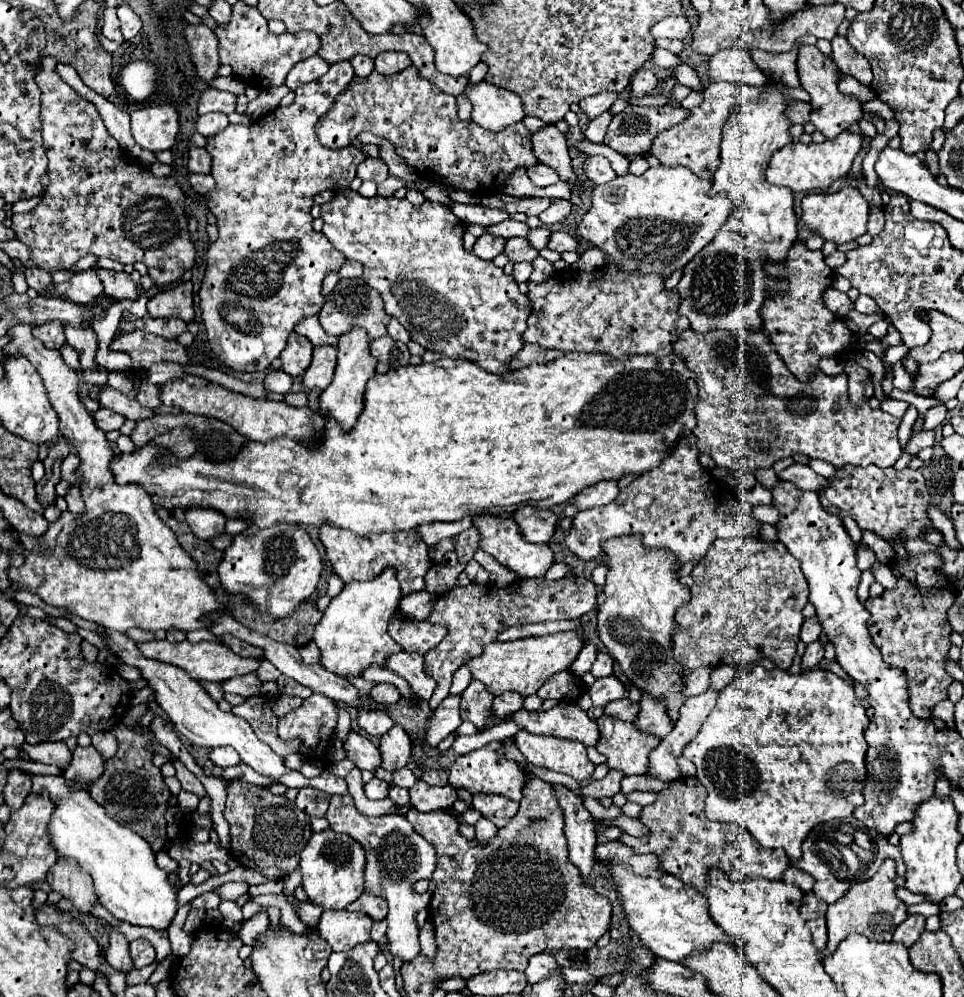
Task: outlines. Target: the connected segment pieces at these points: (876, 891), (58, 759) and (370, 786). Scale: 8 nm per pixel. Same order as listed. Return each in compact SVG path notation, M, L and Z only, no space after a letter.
M886 859L882 867L876 871L876 875L864 883L854 883L844 897L840 897L836 903L828 905L826 923L828 923L828 945L822 951L822 955L834 953L840 941L844 941L850 933L860 933L868 939L876 941L892 941L892 933L906 919L906 903L896 897L896 861Z
M46 741L46 743L22 743L22 749L26 755L34 761L46 763L46 765L56 765L56 767L66 767L70 763L70 749L66 747L64 741Z
M374 777L370 783L364 785L364 793L368 799L384 799L390 793L390 785L386 781Z

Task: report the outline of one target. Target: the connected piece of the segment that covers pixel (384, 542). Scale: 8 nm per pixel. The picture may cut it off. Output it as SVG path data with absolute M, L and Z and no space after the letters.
M330 523L320 527L320 541L326 547L326 557L332 563L332 569L340 575L344 583L352 579L374 579L378 573L382 573L386 567L396 567L398 581L402 587L402 595L408 595L410 591L424 589L424 575L432 567L428 557L428 547L420 539L416 531L386 531L382 535L368 535L360 537L346 529L334 527Z

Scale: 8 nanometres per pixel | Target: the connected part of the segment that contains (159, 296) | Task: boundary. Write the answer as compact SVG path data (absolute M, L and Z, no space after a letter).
M191 281L178 283L174 289L158 291L148 301L148 313L152 317L178 317L190 323L194 319L193 285Z

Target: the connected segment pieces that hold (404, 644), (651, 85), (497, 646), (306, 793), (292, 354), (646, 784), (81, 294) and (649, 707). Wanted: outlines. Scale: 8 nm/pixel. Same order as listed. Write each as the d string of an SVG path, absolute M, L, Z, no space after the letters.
M394 615L390 621L390 635L404 651L424 655L444 639L446 629L428 621L412 621L402 615Z
M640 69L632 81L630 81L630 91L632 91L632 97L636 99L642 99L646 95L652 95L656 91L656 85L658 85L658 79L652 71L648 69Z
M566 631L566 633L554 633L546 637L528 637L518 641L494 641L484 645L482 655L472 657L464 665L470 669L472 677L482 681L492 695L502 695L504 691L518 691L524 697L536 693L548 677L554 673L566 671L574 657L578 655L578 649L582 649L582 633L580 631Z
M312 787L300 789L300 793L298 793L298 797L296 797L296 805L298 805L308 817L326 817L328 801L330 801L330 795L326 795L324 791L312 789Z
M290 333L288 341L286 341L286 347L280 353L282 369L292 377L302 375L312 361L312 349L314 347L310 345L310 341L306 337L302 337L298 333Z
M634 775L634 777L624 777L622 779L622 793L630 793L630 791L662 791L666 789L670 783L668 781L662 781L658 777L652 777L652 775Z
M86 269L86 271L74 273L70 281L62 285L50 285L44 293L40 293L40 297L44 299L50 299L52 295L58 295L70 303L90 303L102 295L102 283L98 275L94 275L94 271Z
M642 695L640 713L638 713L634 725L636 725L636 729L640 729L642 733L650 733L650 735L658 737L660 741L672 731L670 727L664 727L662 701L658 701L658 699L654 699L654 697L646 697L646 695Z

